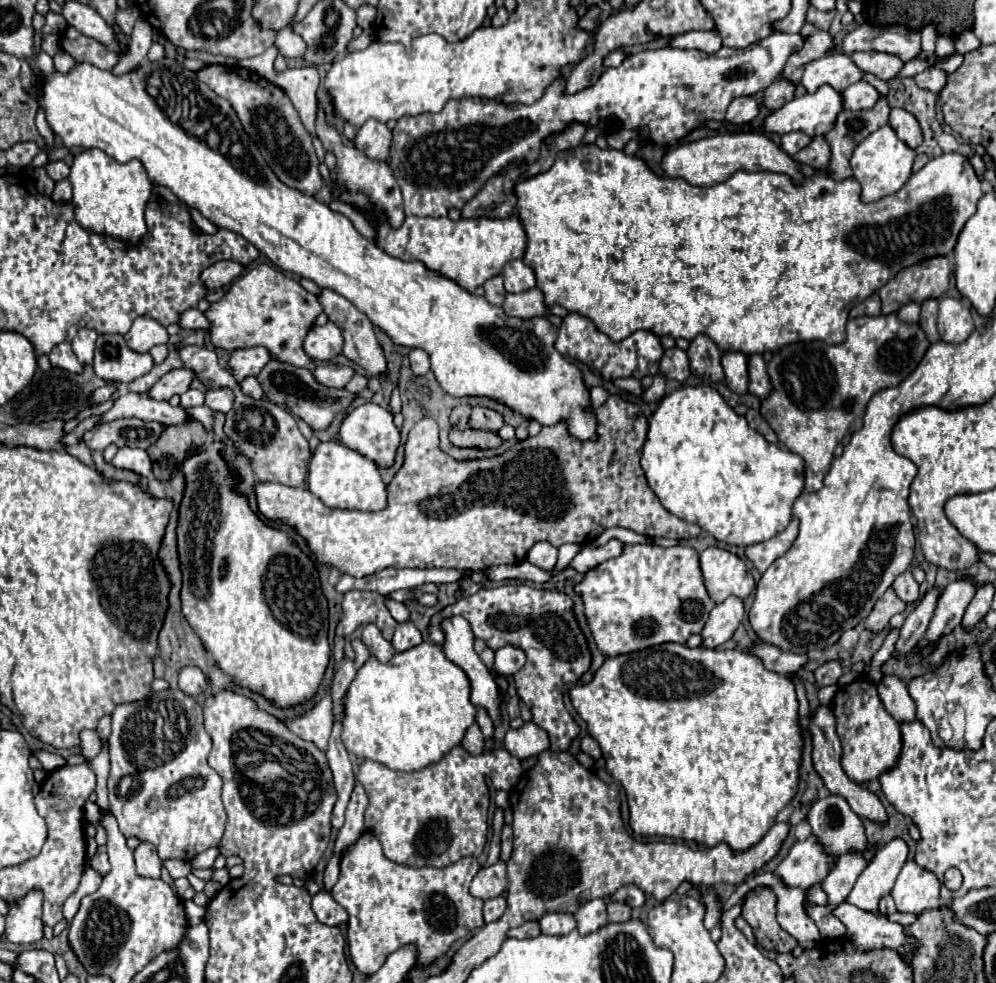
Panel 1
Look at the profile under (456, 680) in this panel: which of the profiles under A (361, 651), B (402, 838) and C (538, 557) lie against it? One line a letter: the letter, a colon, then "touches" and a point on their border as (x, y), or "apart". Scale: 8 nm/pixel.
A: touches (364, 663)
B: touches (412, 770)
C: apart

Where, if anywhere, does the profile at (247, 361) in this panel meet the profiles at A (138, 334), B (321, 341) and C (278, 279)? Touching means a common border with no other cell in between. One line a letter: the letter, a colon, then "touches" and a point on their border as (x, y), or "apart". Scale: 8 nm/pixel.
A: apart
B: apart
C: touches (255, 346)

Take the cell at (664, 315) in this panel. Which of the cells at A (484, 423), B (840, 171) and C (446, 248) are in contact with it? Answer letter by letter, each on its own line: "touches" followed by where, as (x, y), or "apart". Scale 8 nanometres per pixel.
A: apart
B: touches (837, 179)
C: touches (524, 231)

